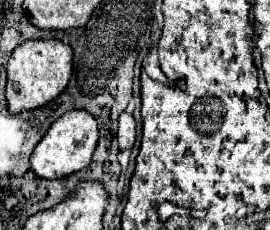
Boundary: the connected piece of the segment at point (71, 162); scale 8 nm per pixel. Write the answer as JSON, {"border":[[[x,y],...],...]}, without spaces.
{"border":[[[71,110],[57,118],[47,134],[41,138],[41,142],[35,146],[31,154],[31,166],[39,178],[47,180],[57,180],[67,174],[83,170],[93,156],[93,150],[97,146],[97,122],[89,112],[83,110]]]}

